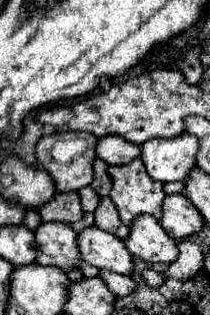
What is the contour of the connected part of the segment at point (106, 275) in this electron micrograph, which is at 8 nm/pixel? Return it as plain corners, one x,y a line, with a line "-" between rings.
99,270
99,278
105,282
105,286
115,294
115,296
127,296
135,290
133,280
129,276
121,276
121,274
113,274
109,270

